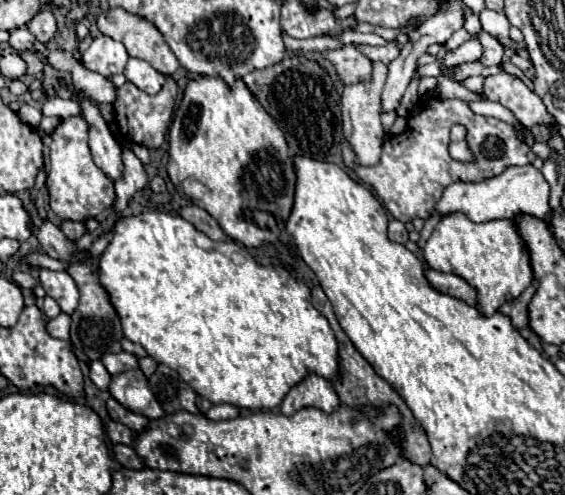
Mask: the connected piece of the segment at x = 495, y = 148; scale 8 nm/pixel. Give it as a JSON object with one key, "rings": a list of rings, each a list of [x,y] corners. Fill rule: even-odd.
{"rings":[[[431,97],[423,103],[423,111],[415,111],[407,117],[405,133],[393,137],[393,141],[395,143],[383,143],[379,163],[371,167],[357,163],[357,155],[347,139],[341,141],[341,155],[345,167],[349,167],[365,185],[371,185],[387,211],[403,223],[413,221],[413,217],[431,217],[443,189],[455,181],[481,181],[499,175],[511,165],[527,165],[535,161],[535,153],[515,137],[515,129],[509,123],[475,115],[463,99]],[[457,123],[467,125],[467,145],[473,153],[471,161],[457,161],[447,151],[451,127]]]}

